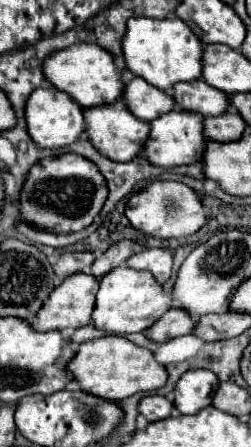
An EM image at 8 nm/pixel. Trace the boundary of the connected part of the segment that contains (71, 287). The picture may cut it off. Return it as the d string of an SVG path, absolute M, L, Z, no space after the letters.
M73 274L57 286L47 302L43 302L33 328L39 332L83 328L91 322L91 310L95 308L95 294L99 280L91 274Z

